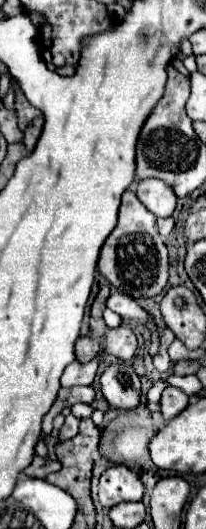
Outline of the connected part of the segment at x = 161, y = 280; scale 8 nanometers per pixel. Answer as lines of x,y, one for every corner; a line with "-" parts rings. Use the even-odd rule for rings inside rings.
126,191
122,195
122,205
120,205
120,213
118,213
118,225
116,229
110,233
110,237
106,239
106,245
102,247
100,259
98,259
98,273
102,277
108,279
108,283
122,291
124,295
132,297
132,299
150,299
150,297
158,297
166,283
168,283
168,249
164,245
164,241
160,239
158,227
156,227
156,217
138,201
134,191

